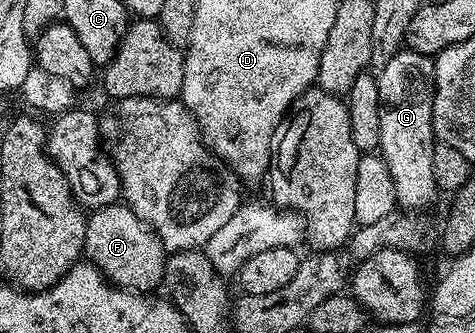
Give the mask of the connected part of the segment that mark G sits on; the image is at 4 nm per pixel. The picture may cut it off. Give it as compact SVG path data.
M406 49L398 51L384 67L378 68L379 100L381 101L381 141L378 154L383 156L385 165L393 177L395 202L403 209L423 209L437 195L433 177L433 149L437 142L433 121L433 97L435 96L435 61L432 56L422 55Z

